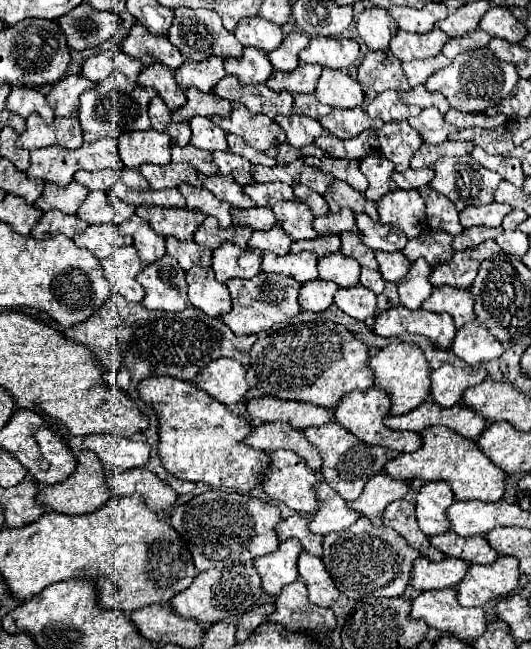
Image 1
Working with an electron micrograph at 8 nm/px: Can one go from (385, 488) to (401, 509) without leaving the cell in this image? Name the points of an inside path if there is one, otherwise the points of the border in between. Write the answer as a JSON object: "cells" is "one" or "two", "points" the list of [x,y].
{"cells":"two","points":[[383,525],[382,516],[385,512],[386,506],[388,506],[388,504],[391,504],[392,502],[395,502],[396,500],[404,498]]}

